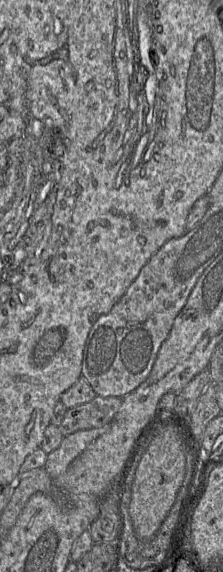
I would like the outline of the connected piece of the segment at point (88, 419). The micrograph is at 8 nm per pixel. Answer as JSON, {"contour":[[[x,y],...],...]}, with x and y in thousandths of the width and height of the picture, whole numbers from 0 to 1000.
{"contour":[[[430,691],[404,703],[305,713],[260,747],[283,762],[350,752],[448,748],[507,734],[543,708],[547,694]]]}

